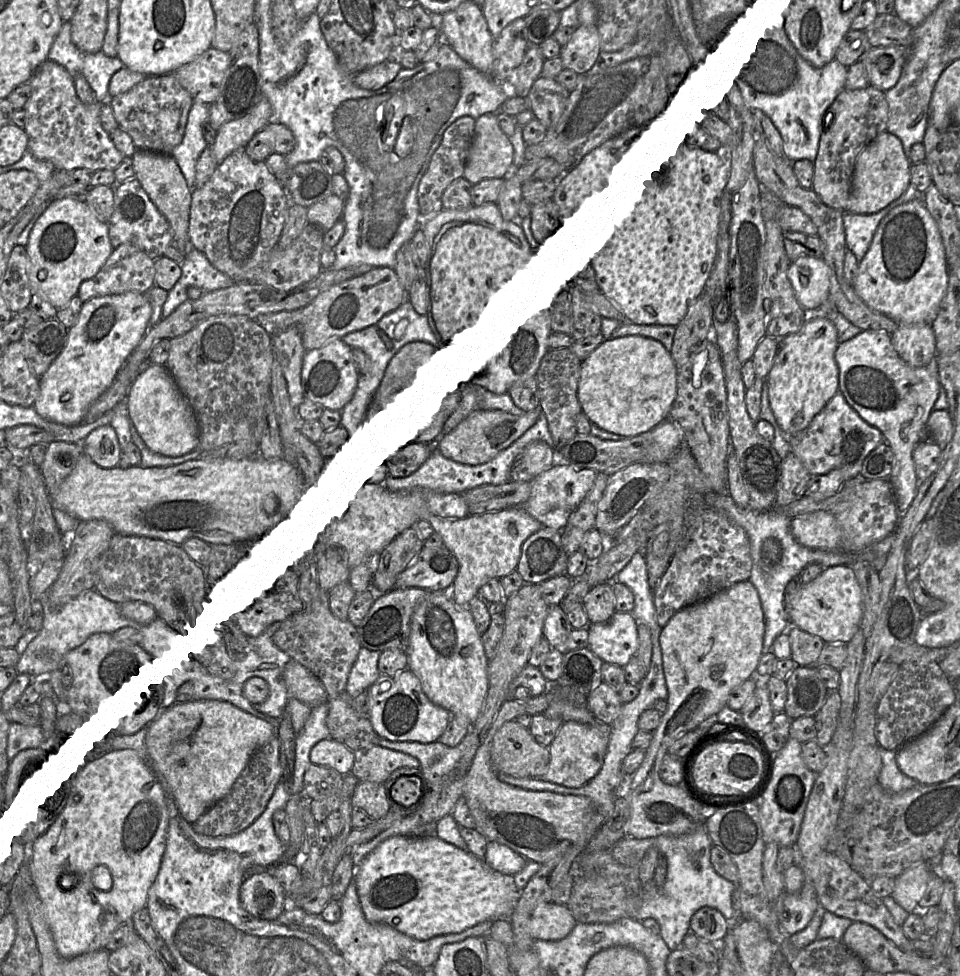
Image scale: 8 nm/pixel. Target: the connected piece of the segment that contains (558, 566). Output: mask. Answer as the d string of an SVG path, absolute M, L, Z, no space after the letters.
M542 527L523 542L515 571L524 583L539 584L566 574L567 560L561 542L561 531Z

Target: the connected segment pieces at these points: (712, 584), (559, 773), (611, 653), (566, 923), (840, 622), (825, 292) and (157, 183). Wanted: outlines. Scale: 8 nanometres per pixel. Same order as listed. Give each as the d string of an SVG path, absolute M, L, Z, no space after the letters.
M706 508L698 517L697 527L690 535L688 543L674 553L660 582L653 591L657 623L663 627L682 608L708 598L737 582L749 580L751 569L750 544L745 530L716 510Z
M566 721L549 746L550 763L547 772L534 779L545 780L569 788L579 788L600 771L608 749L610 732L575 721Z
M614 612L604 622L589 623L588 648L601 660L625 666L638 649L636 620L631 612Z
M542 903L533 912L529 933L533 939L559 941L567 937L577 921L566 905Z
M836 565L824 568L821 573L800 589L787 605L786 613L793 626L819 636L825 643L848 643L860 628L862 620L862 592L853 569L848 565Z
M802 256L790 262L787 276L805 310L805 321L813 318L807 311L815 311L829 302L829 267L823 258Z
M137 149L130 161L135 171L135 178L169 223L173 242L182 246L188 254L192 248L189 237L192 190L188 187L176 160L171 155Z

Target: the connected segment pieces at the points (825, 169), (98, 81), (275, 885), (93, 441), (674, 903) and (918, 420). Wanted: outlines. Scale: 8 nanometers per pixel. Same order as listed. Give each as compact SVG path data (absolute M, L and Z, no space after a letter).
M869 85L858 90L842 90L827 112L832 120L819 139L811 189L825 205L846 212L856 158L867 144L886 131L888 103L883 91Z
M63 21L49 50L48 59L63 66L73 78L82 75L94 91L97 102L107 102L110 99L110 79L124 67L118 57L109 57L102 51L86 53L77 48L71 40L70 21Z
M262 872L246 877L239 890L240 903L252 916L273 920L287 909L287 894L271 874Z
M110 425L95 428L83 441L83 451L104 469L118 466L122 449L115 429Z
M704 824L682 835L659 835L644 839L625 836L611 850L611 857L628 867L639 867L645 852L650 848L656 848L666 857L667 876L664 885L657 887L652 880L642 886L642 904L634 914L634 919L655 919L660 924L660 935L671 951L681 947L684 937L690 931L692 915L704 906L720 911L728 920L729 931L736 924L740 924L742 919L732 903L735 884L721 877L711 864L712 846L714 845Z
M865 330L854 338L839 343L835 352L839 369L839 391L847 403L871 426L879 429L894 453L894 467L889 477L897 508L902 515L912 504L919 486L915 471L913 453L921 443L924 433L928 432L927 423L939 397L941 384L934 364L926 367L912 367L905 362L892 345L891 335L882 331Z

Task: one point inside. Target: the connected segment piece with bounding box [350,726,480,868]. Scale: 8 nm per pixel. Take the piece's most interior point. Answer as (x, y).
(437, 761)

